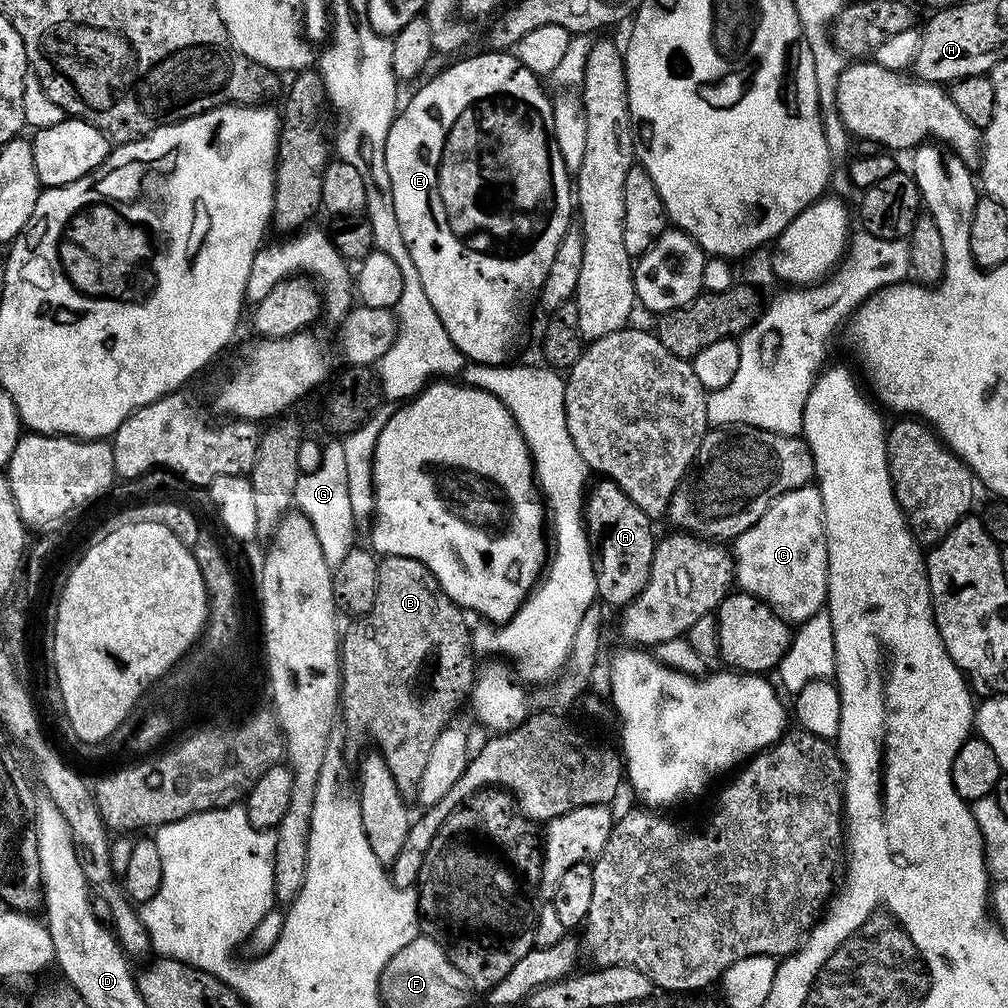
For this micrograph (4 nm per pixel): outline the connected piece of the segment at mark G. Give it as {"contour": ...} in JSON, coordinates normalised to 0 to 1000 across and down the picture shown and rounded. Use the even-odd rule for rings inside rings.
{"contour":[[[329,435],[325,440],[322,439],[318,445],[315,463],[312,467],[298,470],[291,499],[310,518],[324,558],[328,562],[337,560],[339,554],[352,541],[351,534],[354,535],[355,532],[344,481],[342,442],[338,436]]]}

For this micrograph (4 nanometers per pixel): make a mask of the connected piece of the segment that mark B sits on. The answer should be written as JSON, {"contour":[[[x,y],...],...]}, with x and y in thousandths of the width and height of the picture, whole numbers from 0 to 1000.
{"contour":[[[381,552],[377,556],[375,562],[375,589],[371,593],[371,601],[367,601],[367,605],[362,611],[352,612],[348,616],[349,619],[339,631],[339,654],[337,657],[337,666],[339,668],[339,716],[345,722],[345,733],[351,739],[357,738],[361,733],[370,734],[375,741],[375,749],[383,756],[383,760],[387,760],[388,767],[395,772],[401,770],[409,770],[416,772],[419,764],[423,764],[423,756],[427,753],[427,743],[431,740],[431,736],[435,736],[435,728],[438,728],[438,724],[445,721],[449,717],[448,709],[452,706],[452,701],[456,697],[465,693],[468,680],[472,678],[474,670],[474,659],[468,656],[470,652],[470,640],[468,637],[468,628],[466,626],[465,612],[462,610],[461,604],[442,589],[442,585],[438,585],[438,581],[435,577],[435,573],[431,573],[431,569],[427,569],[427,565],[419,559],[411,554],[403,554],[402,552]]]}

